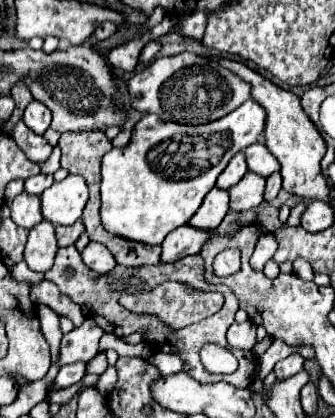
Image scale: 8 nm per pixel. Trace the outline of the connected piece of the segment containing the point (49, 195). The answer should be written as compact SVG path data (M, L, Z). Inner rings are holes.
M70 174L62 182L54 182L42 196L42 216L44 220L62 226L72 226L88 200L88 186L84 178Z

